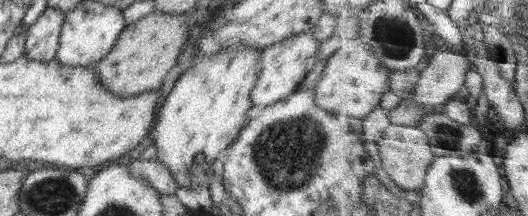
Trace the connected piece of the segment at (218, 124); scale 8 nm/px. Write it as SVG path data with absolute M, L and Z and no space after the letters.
M238 46L237 48L232 48L231 50L222 50L221 52L211 55L210 57L204 56L203 58L198 58L175 82L170 94L166 97L164 104L162 104L162 108L159 110L155 120L156 125L153 127L151 132L154 135L154 142L152 145L158 148L156 160L161 161L161 163L166 166L168 173L174 177L178 188L194 189L194 187L202 187L202 185L209 187L208 179L211 175L214 175L210 167L212 161L220 155L220 151L225 153L231 143L238 137L238 134L242 129L242 123L244 123L244 119L246 119L246 113L248 113L250 108L254 105L251 102L250 94L258 79L260 58L261 50L253 48L252 46Z

